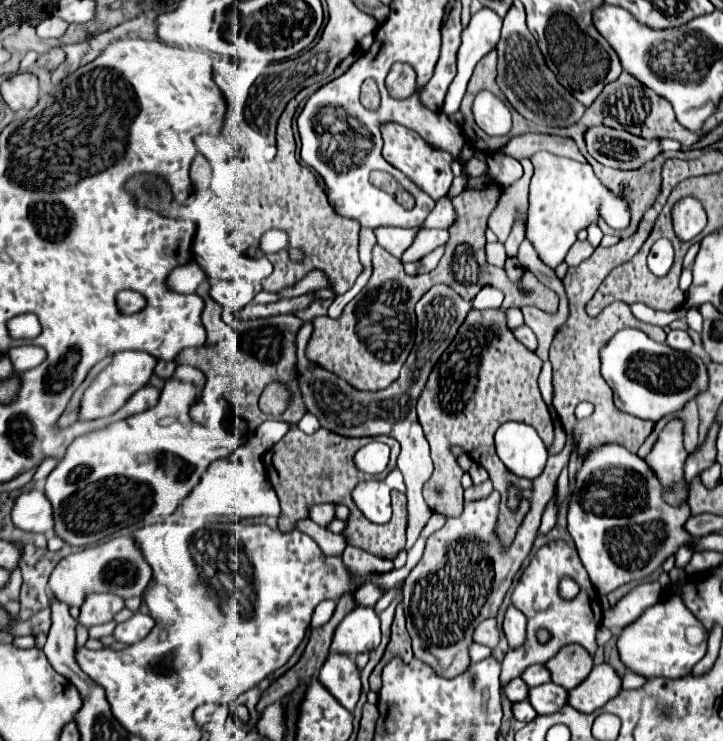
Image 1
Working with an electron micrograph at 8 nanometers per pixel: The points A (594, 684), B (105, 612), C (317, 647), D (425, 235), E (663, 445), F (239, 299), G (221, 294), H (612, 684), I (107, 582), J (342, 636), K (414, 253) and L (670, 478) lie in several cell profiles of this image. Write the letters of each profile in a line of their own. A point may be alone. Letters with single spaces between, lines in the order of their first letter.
A H
B
C
D K
E L
F G
I
J

